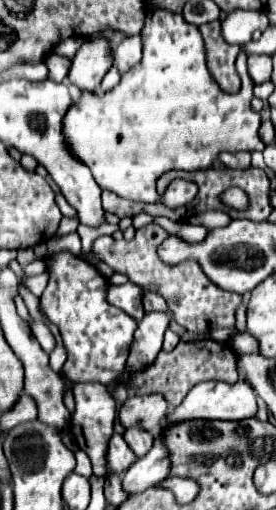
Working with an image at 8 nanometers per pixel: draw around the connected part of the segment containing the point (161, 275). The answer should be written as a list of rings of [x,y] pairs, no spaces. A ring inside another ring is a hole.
[[[149,224],[135,230],[133,240],[113,240],[111,236],[101,236],[93,244],[93,252],[115,272],[127,274],[133,284],[141,286],[143,290],[161,294],[173,314],[173,320],[185,330],[207,332],[213,328],[233,328],[235,310],[241,306],[241,296],[213,286],[213,282],[209,282],[209,278],[201,274],[197,262],[181,262],[175,266],[161,262],[157,258],[157,246],[165,240],[165,236],[167,232],[161,226]]]

